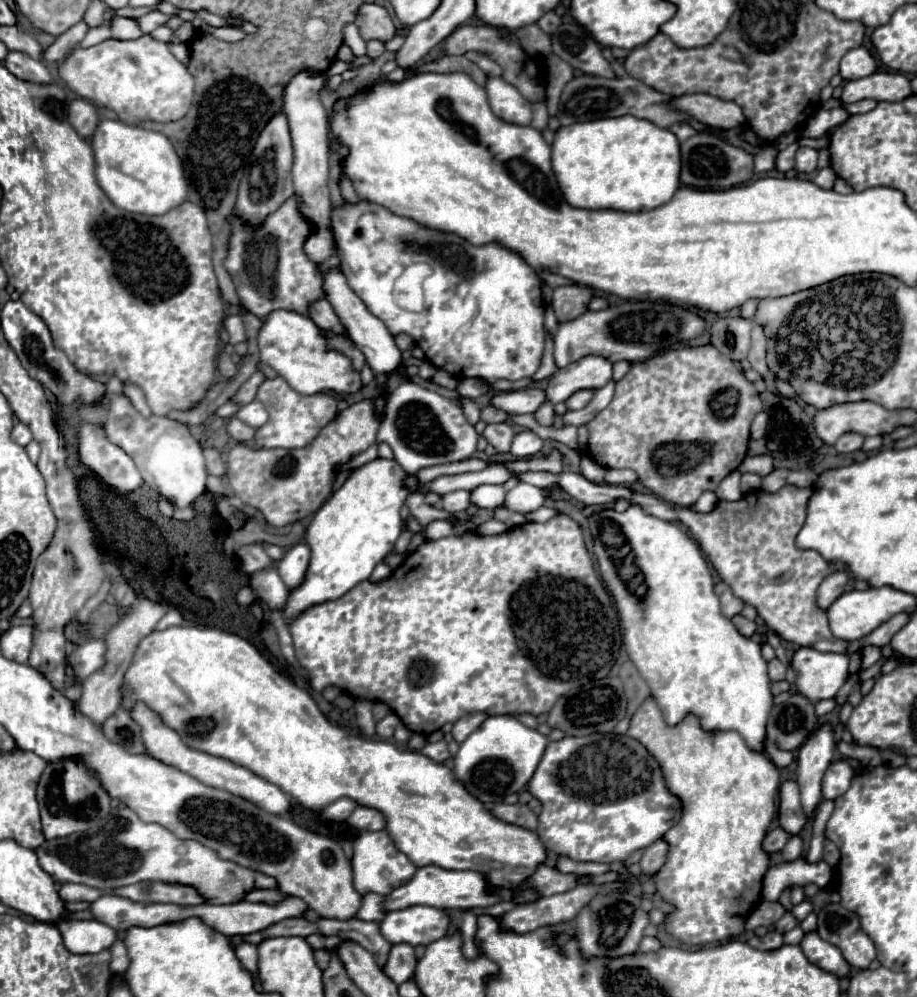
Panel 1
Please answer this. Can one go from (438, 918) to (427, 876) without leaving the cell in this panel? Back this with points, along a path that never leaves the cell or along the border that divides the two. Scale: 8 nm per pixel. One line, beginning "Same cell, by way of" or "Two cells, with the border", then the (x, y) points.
Two cells, with the border (379, 923), (381, 923), (381, 920), (383, 920), (383, 918), (385, 918), (386, 913), (395, 910), (409, 908), (409, 906), (425, 905), (445, 909)

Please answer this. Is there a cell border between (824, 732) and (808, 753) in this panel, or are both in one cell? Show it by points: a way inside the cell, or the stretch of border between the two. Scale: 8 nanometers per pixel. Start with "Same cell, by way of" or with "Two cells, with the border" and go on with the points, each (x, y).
Same cell, by way of (823, 748)

